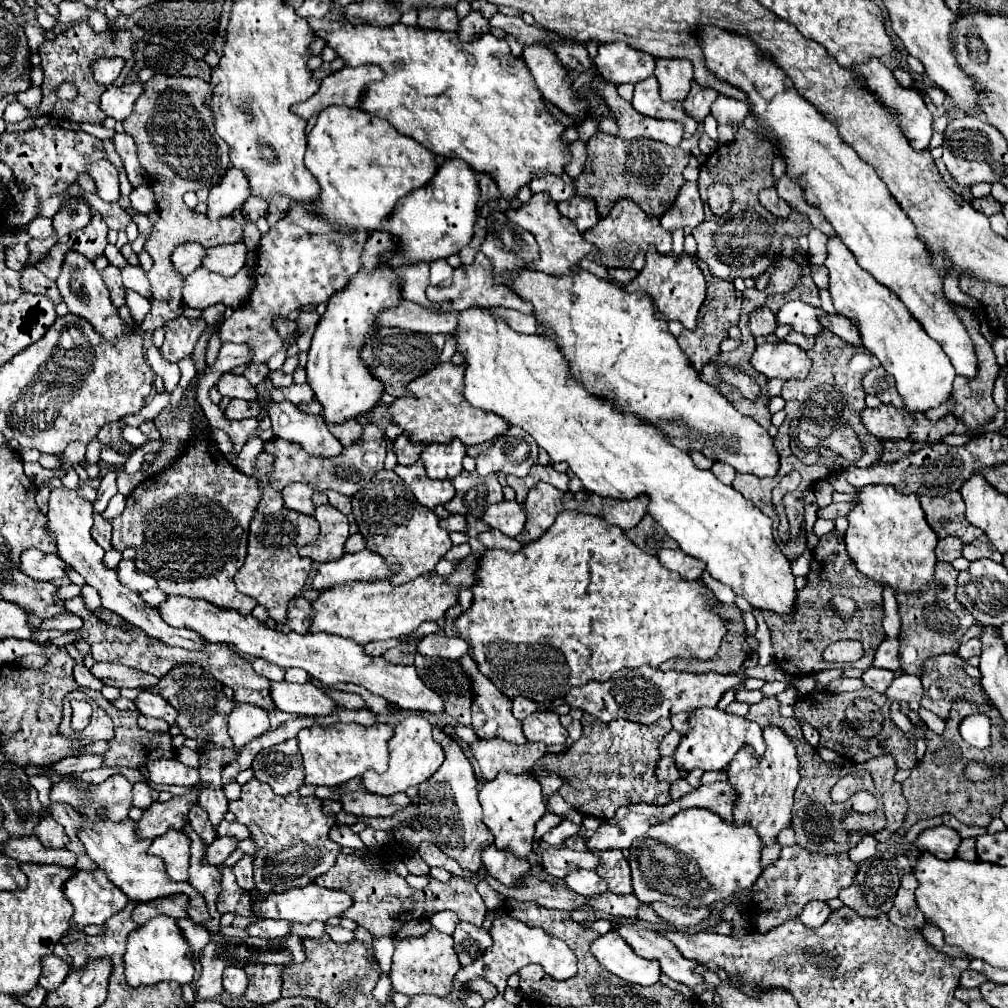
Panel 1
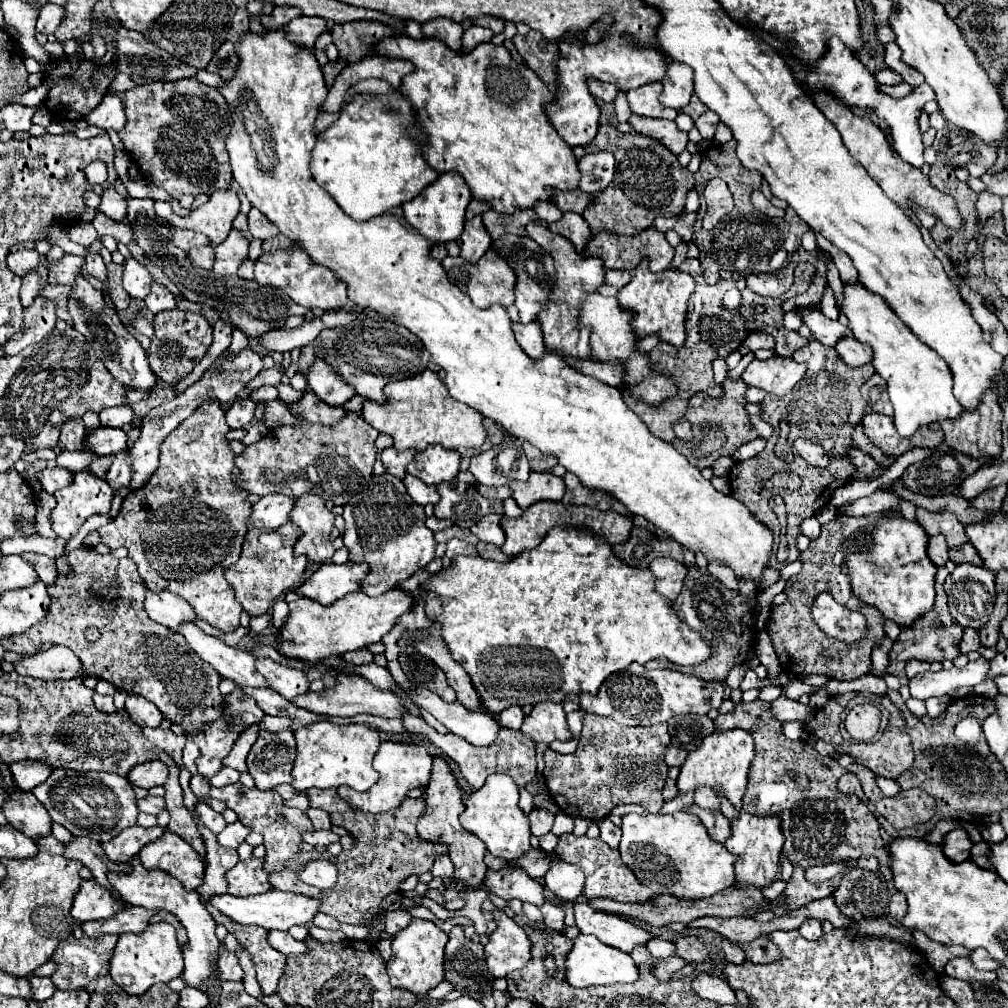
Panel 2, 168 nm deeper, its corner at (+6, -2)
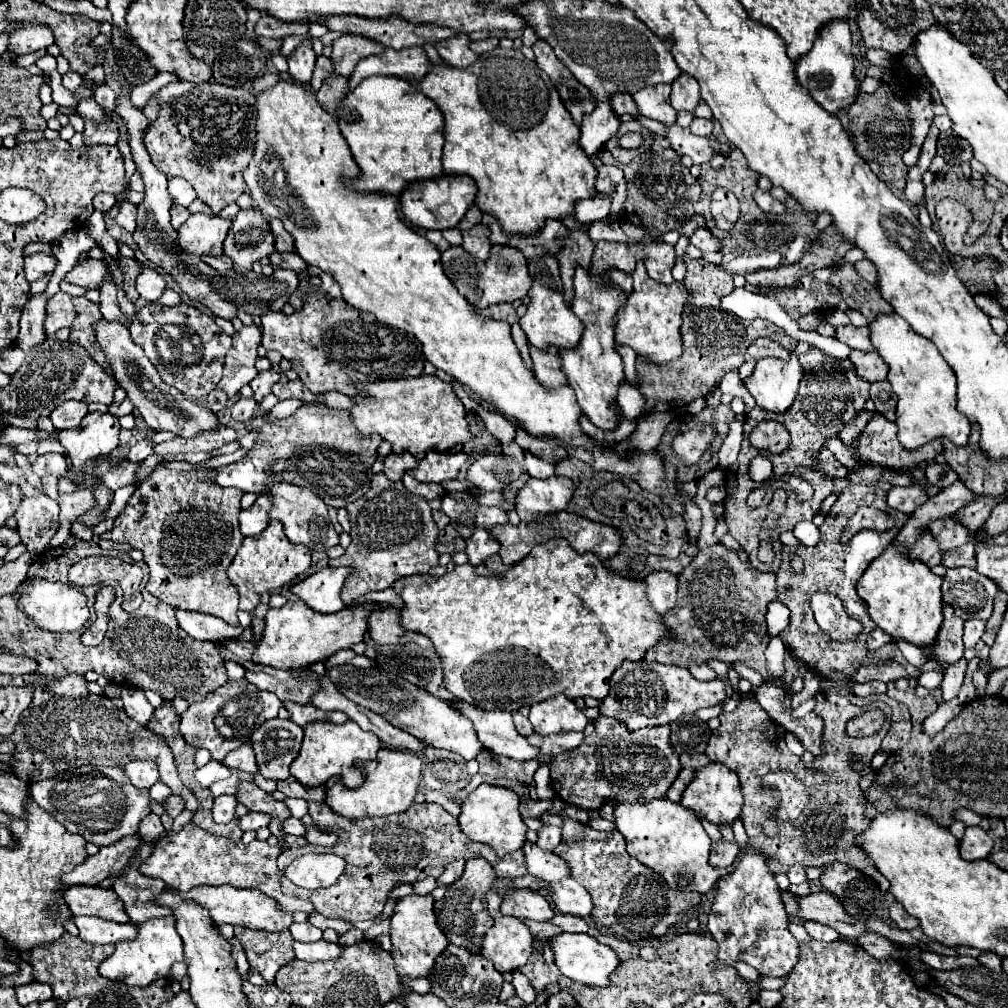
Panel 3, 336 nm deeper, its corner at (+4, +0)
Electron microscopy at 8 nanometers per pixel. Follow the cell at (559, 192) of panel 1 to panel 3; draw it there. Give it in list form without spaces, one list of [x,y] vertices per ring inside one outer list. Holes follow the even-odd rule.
[[[597,193],[595,197],[589,197],[589,199],[575,203],[575,219],[579,223],[593,223],[597,219],[609,217],[609,209],[611,209],[609,197]]]

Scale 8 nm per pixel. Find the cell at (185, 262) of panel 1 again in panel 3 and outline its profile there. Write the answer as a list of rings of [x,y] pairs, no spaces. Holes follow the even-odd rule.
[[[219,255],[219,257],[201,257],[207,265],[211,265],[217,271],[229,271],[231,269],[231,259],[227,255]]]

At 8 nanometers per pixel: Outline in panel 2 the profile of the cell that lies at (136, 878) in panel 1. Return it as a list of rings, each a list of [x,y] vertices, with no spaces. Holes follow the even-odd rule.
[[[135,855],[131,859],[135,871],[131,875],[109,875],[109,881],[111,885],[119,891],[119,895],[129,903],[129,905],[135,905],[135,907],[145,907],[145,909],[163,909],[163,911],[169,911],[173,913],[181,925],[185,927],[187,931],[187,943],[183,945],[183,957],[185,957],[185,969],[183,969],[183,975],[181,979],[193,987],[193,989],[201,989],[203,993],[207,993],[211,997],[211,1005],[215,1005],[219,1001],[219,993],[221,989],[219,987],[207,987],[205,981],[209,977],[219,977],[219,967],[215,963],[215,957],[219,953],[219,939],[215,935],[215,919],[209,915],[207,907],[203,905],[201,897],[197,891],[185,891],[181,887],[181,883],[177,879],[173,879],[169,873],[165,871],[145,871],[139,863],[139,857]]]

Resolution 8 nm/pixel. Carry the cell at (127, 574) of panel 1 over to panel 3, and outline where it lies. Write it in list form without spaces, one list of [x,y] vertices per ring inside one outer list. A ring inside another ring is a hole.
[[[175,609],[175,617],[179,627],[195,637],[195,639],[207,639],[207,641],[225,641],[239,637],[243,633],[243,627],[231,627],[225,621],[211,617],[211,615],[201,615],[201,613],[191,613],[185,609]]]

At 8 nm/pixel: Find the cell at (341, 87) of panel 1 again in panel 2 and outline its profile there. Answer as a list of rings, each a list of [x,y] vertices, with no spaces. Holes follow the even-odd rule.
[[[369,55],[369,59],[361,59],[357,63],[349,63],[339,77],[335,79],[333,87],[329,89],[327,101],[321,105],[321,111],[341,111],[345,105],[345,95],[353,83],[369,77],[379,77],[391,83],[395,89],[401,87],[401,79],[411,73],[415,67],[411,61],[405,59],[391,59],[387,55]]]

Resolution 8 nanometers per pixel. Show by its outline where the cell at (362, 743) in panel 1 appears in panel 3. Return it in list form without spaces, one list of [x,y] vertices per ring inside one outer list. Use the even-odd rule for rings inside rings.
[[[315,721],[305,727],[305,737],[297,759],[291,763],[291,775],[305,787],[325,785],[327,779],[339,777],[345,787],[359,787],[367,781],[367,773],[359,763],[377,761],[377,751],[381,749],[381,741],[375,733],[363,731],[355,721],[345,721],[343,725]]]

